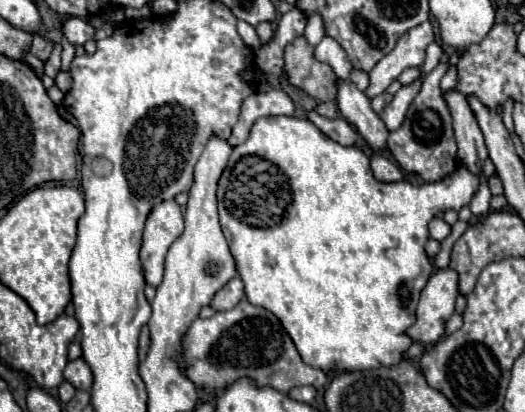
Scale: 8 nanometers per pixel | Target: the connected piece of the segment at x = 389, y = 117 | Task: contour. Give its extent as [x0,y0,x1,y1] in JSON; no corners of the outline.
[378,80,422,132]

